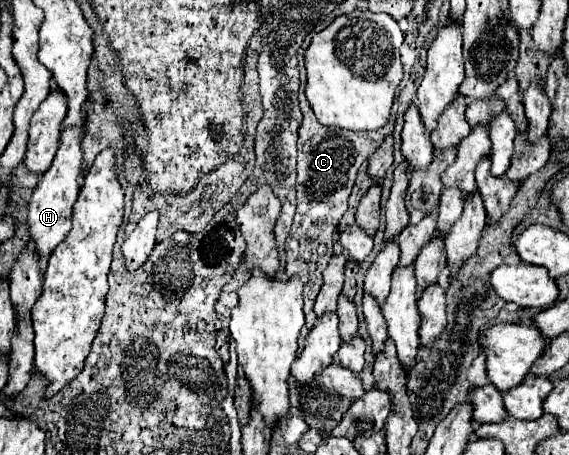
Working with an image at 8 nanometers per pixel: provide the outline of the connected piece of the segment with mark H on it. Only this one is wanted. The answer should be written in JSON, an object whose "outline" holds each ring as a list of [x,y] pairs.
{"outline":[[[72,127],[62,131],[60,147],[52,161],[52,167],[44,173],[42,181],[38,181],[30,201],[28,201],[28,215],[26,215],[26,229],[30,241],[34,243],[34,251],[40,255],[40,261],[48,261],[50,253],[64,241],[70,231],[72,219],[72,205],[80,193],[80,173],[82,173],[82,139],[86,137],[86,129]]]}

